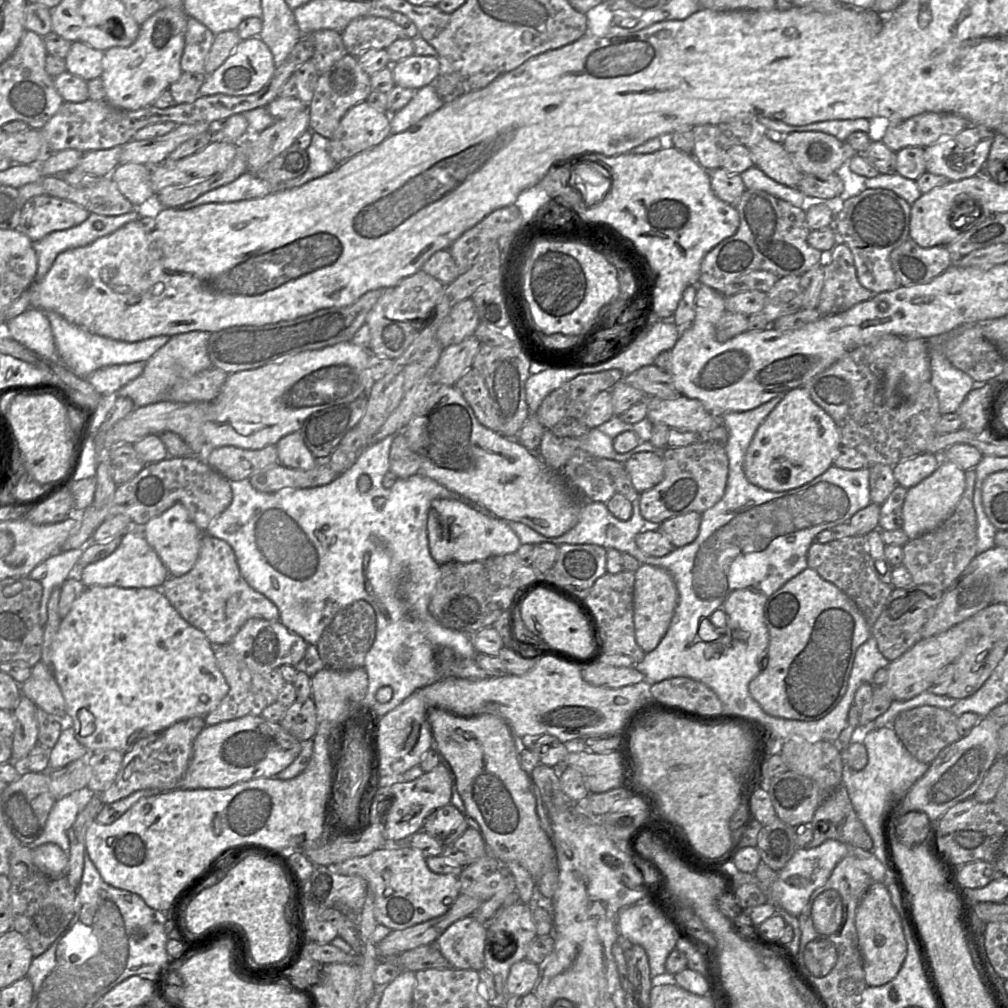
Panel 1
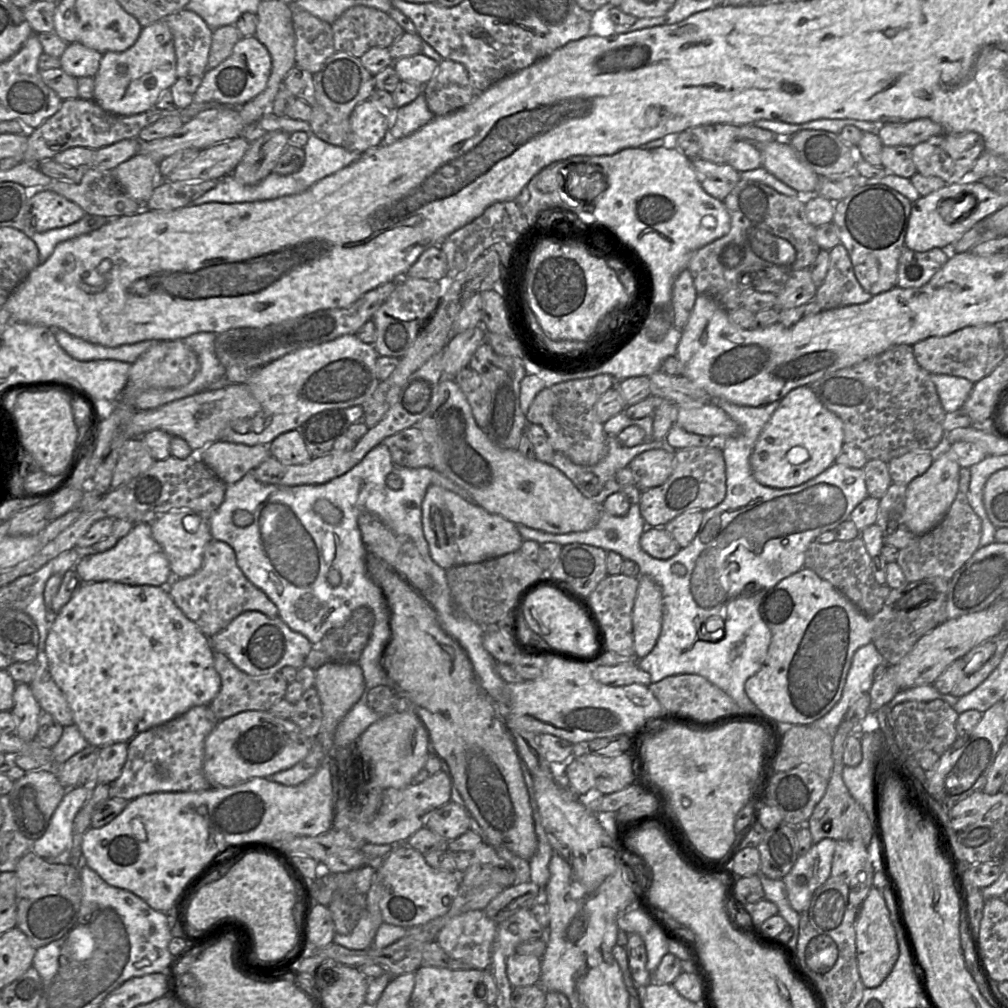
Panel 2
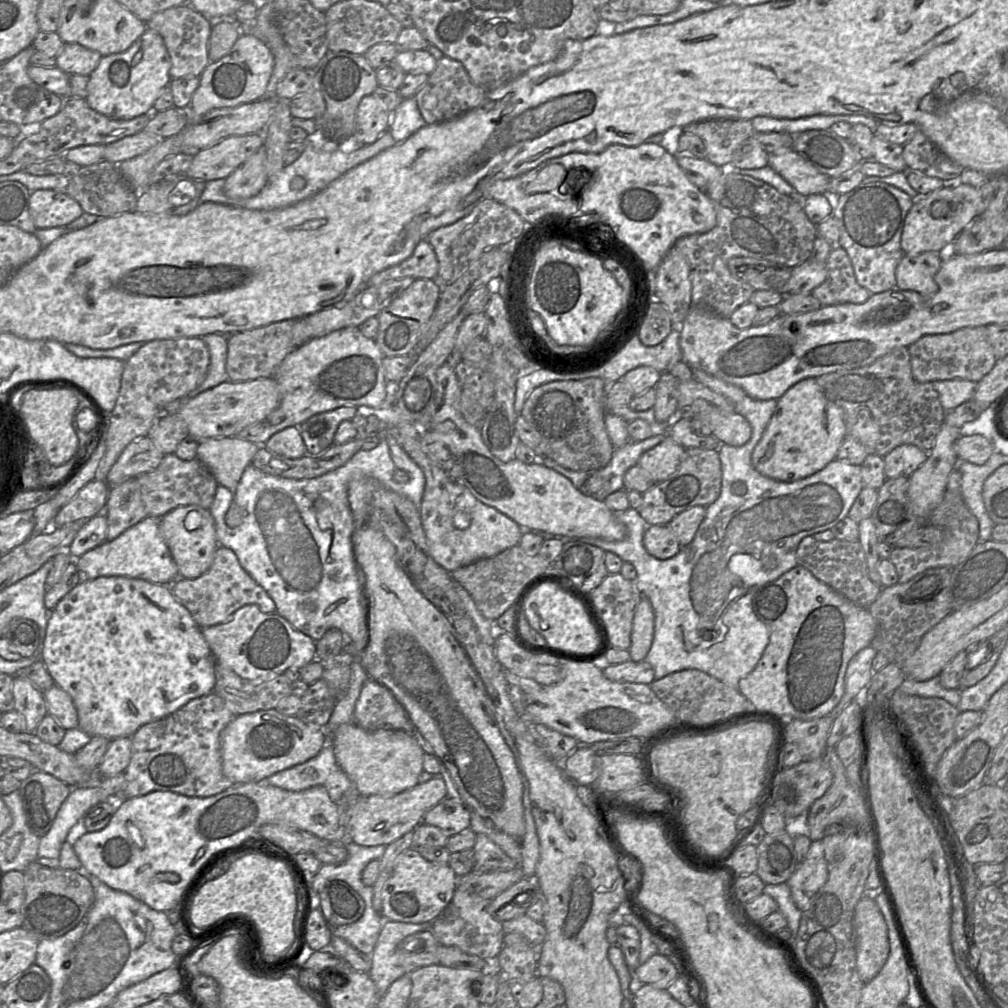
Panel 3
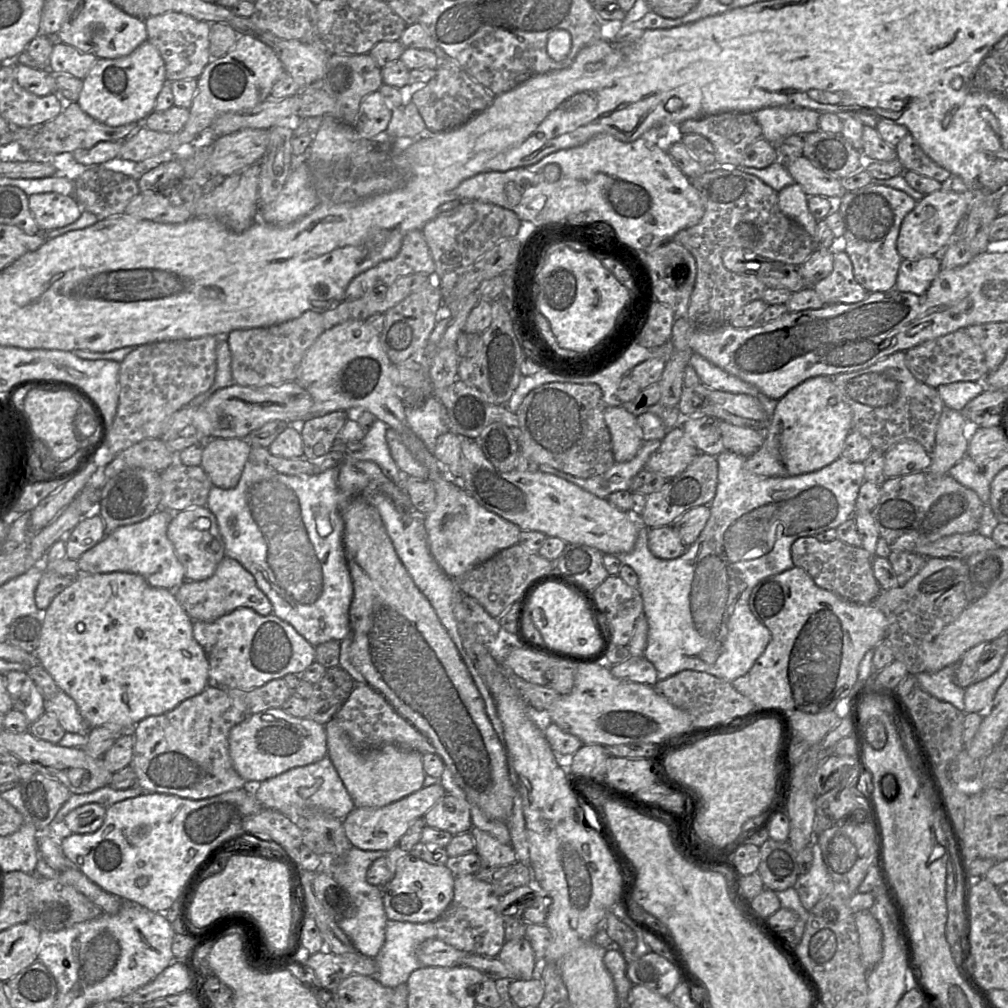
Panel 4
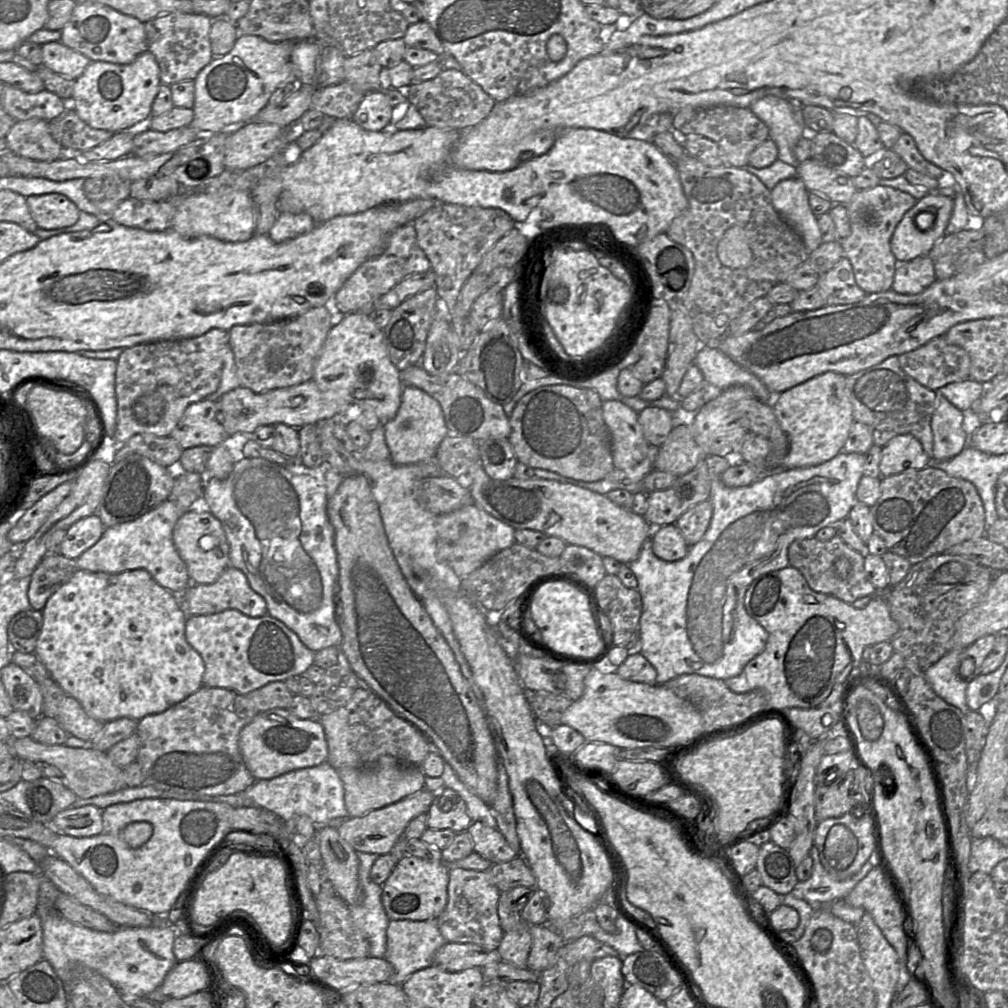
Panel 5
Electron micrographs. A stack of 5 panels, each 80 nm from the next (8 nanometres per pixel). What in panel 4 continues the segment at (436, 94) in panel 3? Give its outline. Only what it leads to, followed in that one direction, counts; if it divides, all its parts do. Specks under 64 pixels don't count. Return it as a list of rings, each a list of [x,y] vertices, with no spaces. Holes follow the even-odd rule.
[[[443,59],[436,75],[426,84],[407,93],[423,118],[427,133],[455,129],[488,108],[494,96],[481,84],[472,79],[455,61]]]

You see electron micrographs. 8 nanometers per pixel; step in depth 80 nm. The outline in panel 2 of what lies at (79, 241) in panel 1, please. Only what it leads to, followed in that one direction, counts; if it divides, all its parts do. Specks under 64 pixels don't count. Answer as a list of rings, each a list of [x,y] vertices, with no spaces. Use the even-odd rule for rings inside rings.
[[[86,214],[82,219],[71,225],[32,234],[32,240],[39,250],[39,264],[47,261],[59,243],[88,234],[118,218],[116,216]],[[91,220],[94,220],[92,225],[89,223]]]

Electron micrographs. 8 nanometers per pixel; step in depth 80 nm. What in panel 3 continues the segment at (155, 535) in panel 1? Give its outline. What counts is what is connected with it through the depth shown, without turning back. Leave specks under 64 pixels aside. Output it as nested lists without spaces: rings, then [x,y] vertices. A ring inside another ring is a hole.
[[[197,505],[178,507],[160,518],[160,533],[178,567],[180,578],[195,579],[212,565],[219,546],[215,521],[209,509]]]

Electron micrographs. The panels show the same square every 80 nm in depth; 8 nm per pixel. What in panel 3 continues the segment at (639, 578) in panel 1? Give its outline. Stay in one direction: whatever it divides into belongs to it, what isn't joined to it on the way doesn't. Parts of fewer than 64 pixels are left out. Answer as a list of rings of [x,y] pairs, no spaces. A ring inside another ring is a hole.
[[[642,597],[632,623],[629,648],[631,660],[642,661],[646,658],[653,642],[654,624],[655,615],[653,607],[648,598]]]

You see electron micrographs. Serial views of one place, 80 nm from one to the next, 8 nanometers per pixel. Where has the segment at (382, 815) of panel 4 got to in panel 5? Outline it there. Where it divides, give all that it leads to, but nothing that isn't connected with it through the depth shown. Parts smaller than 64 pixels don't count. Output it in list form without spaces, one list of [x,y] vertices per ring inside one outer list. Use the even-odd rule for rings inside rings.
[[[423,789],[400,801],[373,810],[366,815],[360,817],[348,817],[343,824],[337,828],[337,831],[356,852],[377,855],[389,854],[408,823],[417,815],[428,812],[436,793],[437,792]]]

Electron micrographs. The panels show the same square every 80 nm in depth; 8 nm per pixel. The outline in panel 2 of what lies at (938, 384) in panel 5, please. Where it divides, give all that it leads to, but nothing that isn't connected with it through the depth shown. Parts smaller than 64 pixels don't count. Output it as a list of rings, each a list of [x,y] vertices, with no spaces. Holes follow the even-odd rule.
[[[967,326],[946,336],[926,338],[913,345],[914,356],[930,374],[964,377],[975,384],[989,375],[1007,355],[999,326]]]

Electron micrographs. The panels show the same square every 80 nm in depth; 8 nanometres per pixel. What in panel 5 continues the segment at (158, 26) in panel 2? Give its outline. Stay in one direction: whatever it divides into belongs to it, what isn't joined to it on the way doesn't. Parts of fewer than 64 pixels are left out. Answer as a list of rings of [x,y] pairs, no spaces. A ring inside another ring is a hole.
[[[148,50],[128,65],[92,61],[75,80],[72,94],[74,111],[91,128],[112,133],[125,131],[151,116],[160,84],[159,65]]]

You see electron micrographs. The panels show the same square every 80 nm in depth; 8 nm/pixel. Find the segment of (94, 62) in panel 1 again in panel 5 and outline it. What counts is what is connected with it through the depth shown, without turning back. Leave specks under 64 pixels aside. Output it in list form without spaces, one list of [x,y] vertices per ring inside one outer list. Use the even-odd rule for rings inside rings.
[[[60,41],[42,44],[41,50],[42,66],[73,80],[80,77],[92,62],[86,56],[65,46]]]

